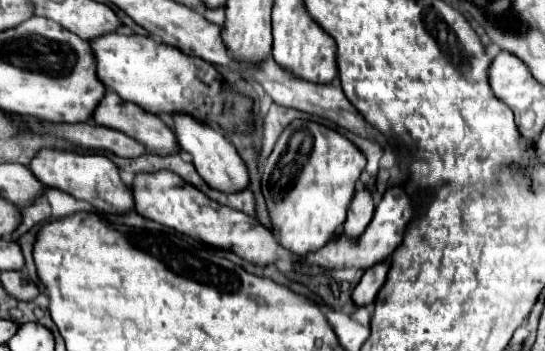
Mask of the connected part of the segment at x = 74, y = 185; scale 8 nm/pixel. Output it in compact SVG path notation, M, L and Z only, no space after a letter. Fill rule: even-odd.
M43 147L31 159L29 169L47 187L55 187L73 195L75 199L89 201L93 207L97 207L103 213L123 213L123 211L133 209L131 189L121 181L115 163L107 159L105 155L95 155L95 153L81 155L81 153L67 151L67 149Z

